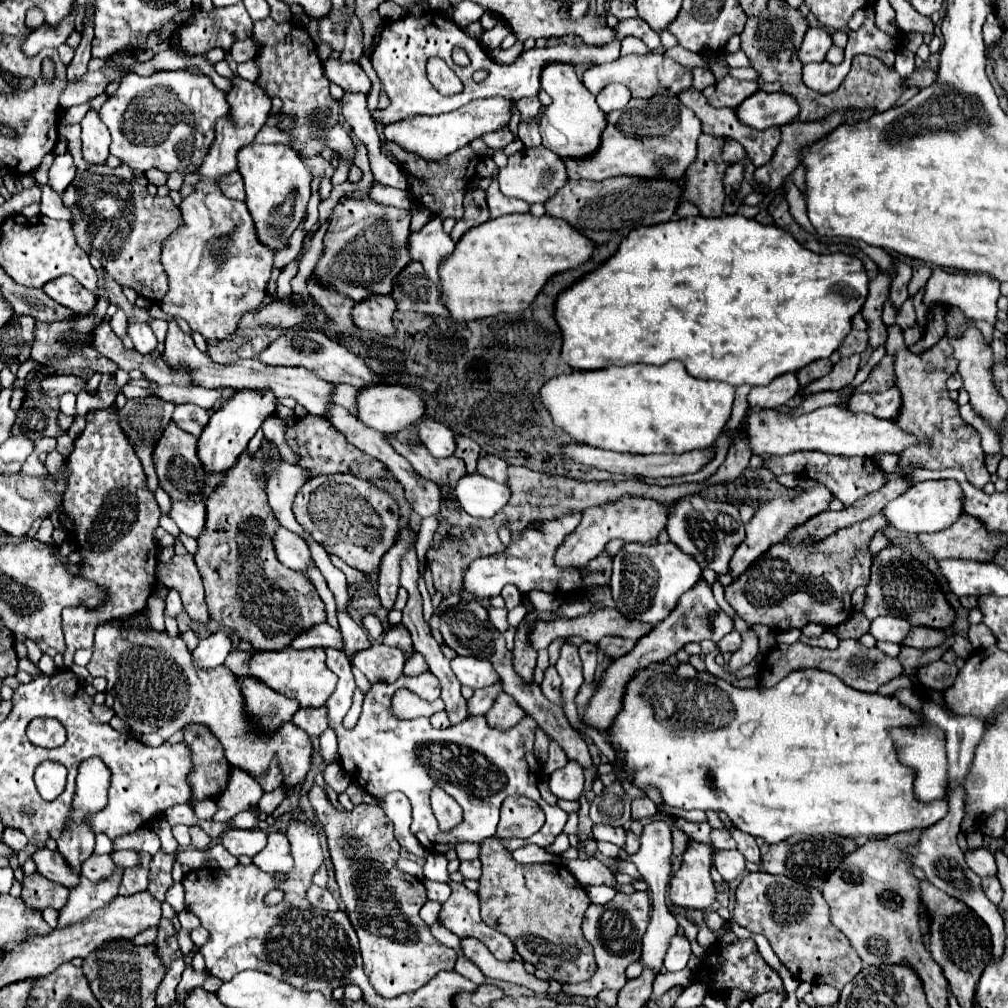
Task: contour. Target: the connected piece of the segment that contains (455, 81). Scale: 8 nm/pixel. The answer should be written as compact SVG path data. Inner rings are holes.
M442 59L428 61L428 79L442 95L454 95L462 91L462 81L454 75L454 71Z

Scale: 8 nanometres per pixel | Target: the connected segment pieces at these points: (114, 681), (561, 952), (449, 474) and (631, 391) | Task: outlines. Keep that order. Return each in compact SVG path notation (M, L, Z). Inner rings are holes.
M118 619L106 621L96 629L92 659L86 665L86 669L92 677L108 679L108 691L114 697L114 711L120 719L124 719L130 725L130 731L136 735L158 733L162 739L168 739L172 733L180 731L188 723L204 723L224 745L228 763L248 773L256 781L262 779L262 775L268 771L270 761L276 761L280 765L284 775L282 787L290 787L290 789L296 787L300 781L304 781L310 769L310 753L312 753L310 737L304 731L300 731L294 723L282 723L282 729L278 729L276 733L260 731L260 727L246 711L246 701L242 699L242 691L240 691L240 679L230 675L230 671L226 671L224 665L218 665L214 669L200 669L192 665L190 651L186 649L186 643L180 637L172 639L166 633L156 633L152 629L122 631Z
M500 837L484 839L478 859L482 863L478 897L484 923L510 937L518 955L536 969L546 971L550 979L564 983L590 979L596 971L596 961L580 929L590 897L578 879L564 865L516 863L512 853L502 847Z
M388 435L388 439L390 439L392 447L410 461L410 465L414 467L414 471L418 475L422 475L428 481L434 481L436 485L442 485L442 483L450 485L452 495L450 495L450 499L446 499L446 505L454 507L454 511L462 509L460 501L454 495L456 481L460 481L466 475L466 465L462 459L458 459L454 455L446 457L446 459L436 459L426 451L426 447L404 447L398 441L394 441L390 435Z
M668 361L666 365L630 363L626 367L556 375L540 387L538 397L540 403L550 411L554 425L578 443L624 453L686 453L714 445L730 417L734 387L730 387L728 383L694 379L686 373L680 361Z

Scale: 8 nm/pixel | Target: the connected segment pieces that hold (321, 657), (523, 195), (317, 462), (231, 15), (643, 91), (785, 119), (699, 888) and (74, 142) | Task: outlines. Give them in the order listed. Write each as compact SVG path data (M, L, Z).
M284 649L284 651L256 651L250 659L248 675L258 679L260 683L266 683L274 691L292 697L300 703L300 707L322 707L332 691L336 689L336 677L326 667L326 655L324 649Z
M526 147L526 151L518 151L508 157L508 165L500 169L498 173L498 185L500 191L506 197L516 197L528 203L544 203L548 197L552 197L564 183L568 181L566 177L566 167L558 155L548 151L546 147Z
M306 415L306 419L298 421L296 429L288 429L286 433L288 445L292 451L302 455L302 467L310 469L310 475L330 475L330 473L352 473L360 479L374 479L382 477L386 467L378 459L372 459L370 455L358 451L352 443L346 441L346 437L324 417L316 415Z
M242 3L214 9L212 17L210 13L200 11L196 19L182 29L180 45L188 55L206 53L212 47L222 47L228 51L234 41L248 39L252 35L252 25L254 23Z
M646 53L646 55L624 55L612 63L592 65L590 69L584 71L582 83L592 95L598 95L610 83L622 83L630 89L632 97L648 99L652 95L678 95L680 91L692 85L692 75L688 69L674 63L672 59L664 59L660 53Z
M756 91L748 99L744 99L736 107L738 119L754 129L768 129L768 127L780 127L786 123L792 123L798 115L796 101L786 93L766 93Z
M692 841L684 853L682 867L670 881L670 899L684 909L710 909L716 901L716 887L710 877L712 851L704 843Z
M64 119L60 121L60 135L68 139L68 151L74 157L76 163L76 177L70 183L70 187L62 193L64 205L72 211L72 229L76 235L78 245L88 253L96 255L102 261L104 271L122 287L134 289L138 295L144 295L148 301L160 301L168 291L168 277L160 265L160 243L180 225L180 209L174 205L174 201L166 197L152 197L146 189L148 179L142 171L134 171L126 167L124 163L116 169L108 165L96 165L86 163L82 159L82 141L80 141L80 125L66 125Z

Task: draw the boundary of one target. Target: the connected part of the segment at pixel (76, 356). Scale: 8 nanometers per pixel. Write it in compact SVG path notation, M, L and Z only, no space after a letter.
M98 297L94 311L90 315L74 313L74 319L66 319L66 323L36 323L36 339L32 343L32 359L38 363L44 363L44 365L50 365L56 371L66 371L66 369L74 369L74 367L94 369L94 371L102 373L100 389L104 389L114 379L118 365L114 361L106 359L104 355L98 355L98 351L94 351L94 347L90 347L90 331L94 331L94 327L98 327L98 323L102 323L106 319L108 305L110 305L108 299Z

